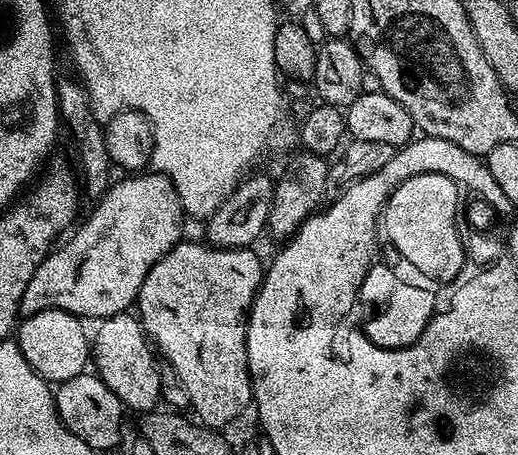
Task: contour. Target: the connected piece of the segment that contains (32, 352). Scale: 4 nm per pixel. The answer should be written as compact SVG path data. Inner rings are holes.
M49 310L34 313L24 318L17 327L17 342L21 353L27 358L29 365L35 368L38 375L43 376L51 385L69 381L69 377L84 374L89 363L89 339L83 336L82 318L76 318L69 312Z

